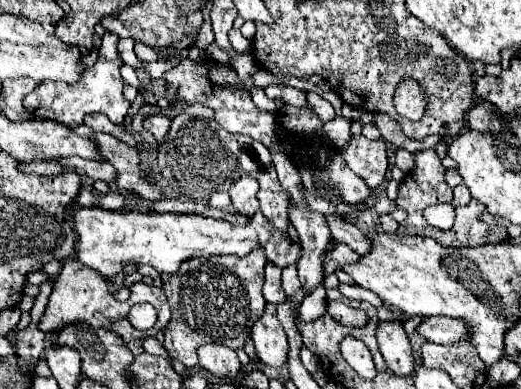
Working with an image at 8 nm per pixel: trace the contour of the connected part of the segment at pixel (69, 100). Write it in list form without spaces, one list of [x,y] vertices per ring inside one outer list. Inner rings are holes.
[[[105,33],[101,49],[99,49],[97,63],[93,67],[85,69],[85,73],[81,73],[77,83],[57,85],[53,81],[49,81],[45,85],[37,85],[25,97],[25,109],[39,119],[51,119],[51,121],[63,123],[71,129],[77,125],[83,125],[83,117],[91,115],[91,113],[105,113],[107,117],[111,117],[113,123],[123,123],[131,105],[123,97],[123,77],[119,73],[119,67],[123,65],[123,61],[117,53],[117,41],[119,39],[115,35]]]

